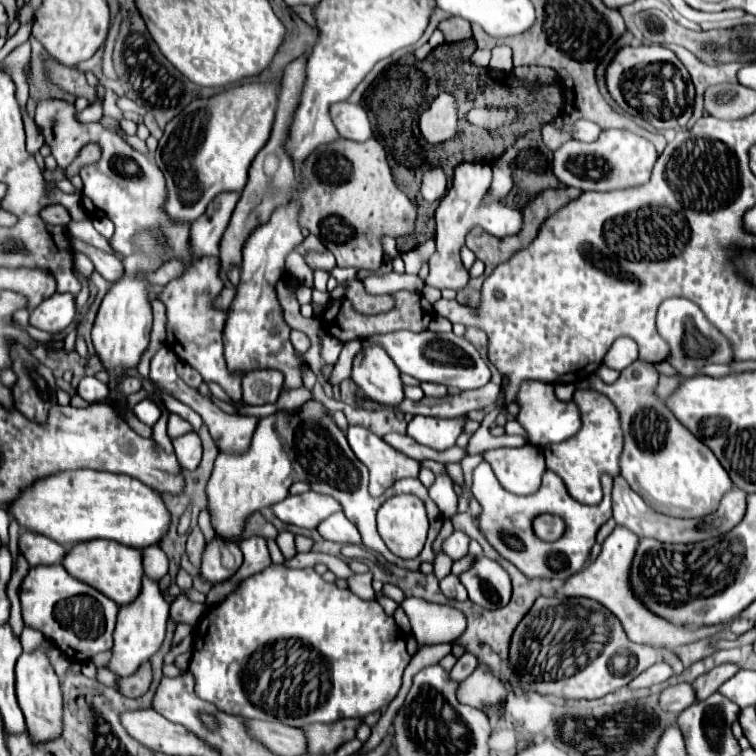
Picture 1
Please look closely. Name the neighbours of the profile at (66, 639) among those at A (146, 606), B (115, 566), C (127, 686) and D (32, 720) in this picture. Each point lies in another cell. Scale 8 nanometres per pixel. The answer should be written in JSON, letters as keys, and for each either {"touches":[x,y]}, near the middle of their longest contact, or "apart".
{"A":{"touches":[114,628]},"B":{"touches":[89,585]},"C":"apart","D":{"touches":[51,642]}}

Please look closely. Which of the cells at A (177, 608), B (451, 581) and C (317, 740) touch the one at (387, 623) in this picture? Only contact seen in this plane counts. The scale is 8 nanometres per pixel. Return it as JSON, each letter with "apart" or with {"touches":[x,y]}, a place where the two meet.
{"A":{"touches":[201,617]},"B":"apart","C":{"touches":[332,722]}}

